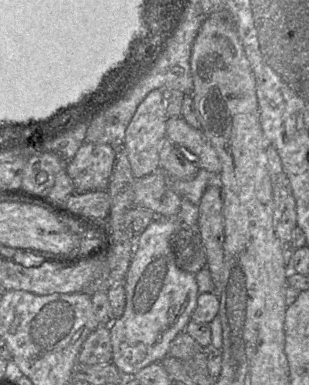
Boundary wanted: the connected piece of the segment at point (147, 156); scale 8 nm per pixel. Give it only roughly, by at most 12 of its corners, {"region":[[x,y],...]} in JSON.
{"region":[[163,92],[137,108],[123,144],[136,179],[160,169],[166,139]]}

